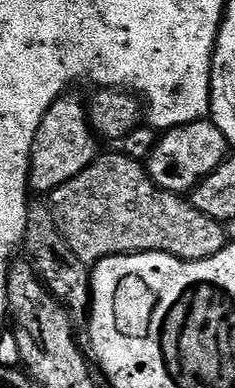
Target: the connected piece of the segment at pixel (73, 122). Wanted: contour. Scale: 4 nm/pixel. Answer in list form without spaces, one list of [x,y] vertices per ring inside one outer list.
[[[65,93],[50,105],[46,117],[42,117],[42,125],[38,125],[38,133],[34,137],[32,156],[28,166],[28,185],[33,192],[57,191],[66,181],[78,177],[82,169],[86,169],[98,158],[98,140],[88,124],[88,112],[85,104],[73,93]]]

